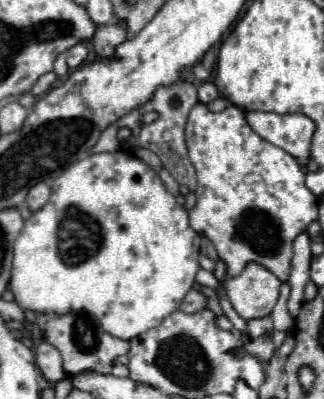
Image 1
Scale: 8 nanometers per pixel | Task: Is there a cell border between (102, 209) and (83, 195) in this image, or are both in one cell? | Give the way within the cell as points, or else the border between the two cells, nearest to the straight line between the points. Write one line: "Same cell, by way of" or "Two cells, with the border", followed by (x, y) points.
Same cell, by way of (93, 203)

